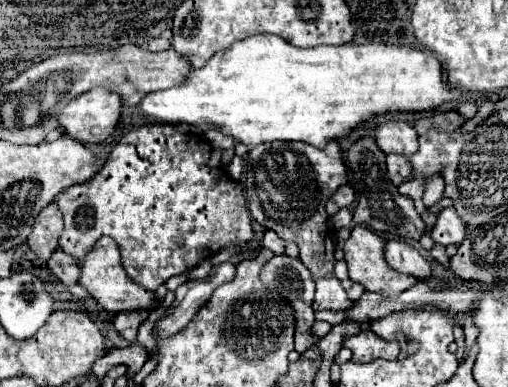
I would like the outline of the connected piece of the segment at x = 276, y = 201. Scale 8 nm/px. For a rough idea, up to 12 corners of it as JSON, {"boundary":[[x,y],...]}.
{"boundary":[[261,143],[247,153],[251,217],[299,247],[314,311],[353,305],[333,273],[325,203],[341,149]]}

